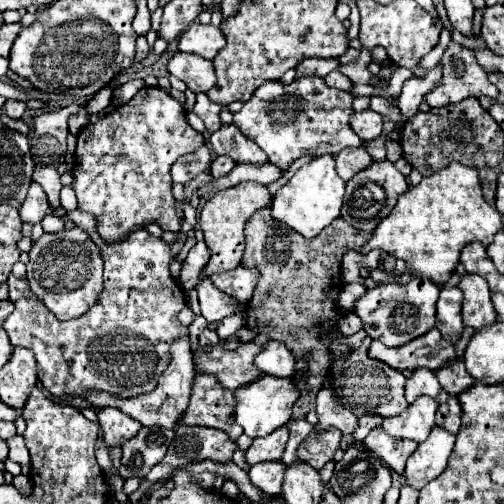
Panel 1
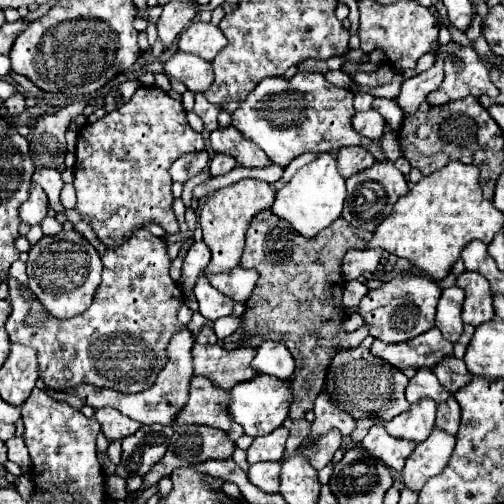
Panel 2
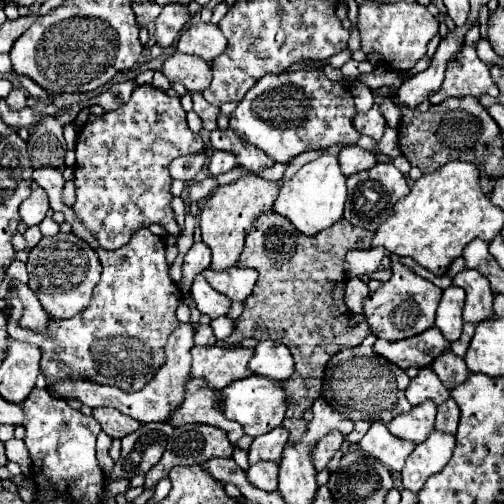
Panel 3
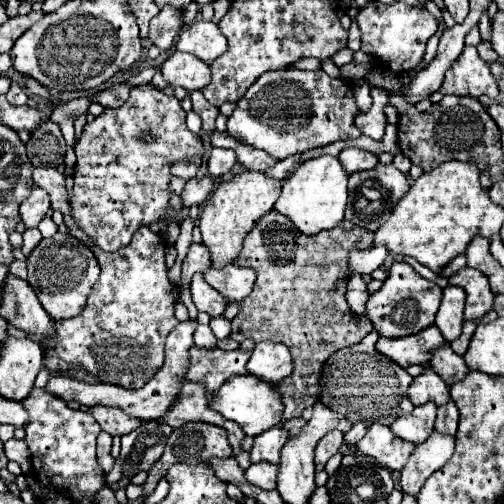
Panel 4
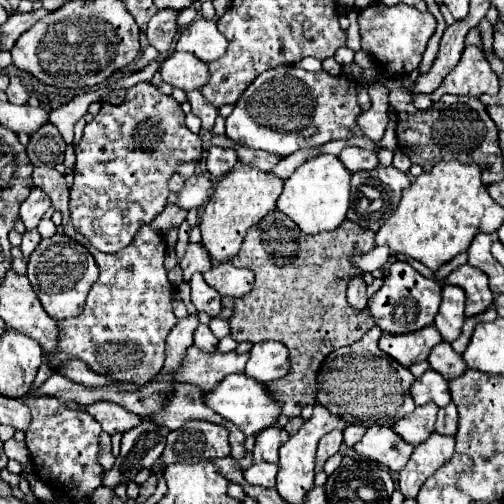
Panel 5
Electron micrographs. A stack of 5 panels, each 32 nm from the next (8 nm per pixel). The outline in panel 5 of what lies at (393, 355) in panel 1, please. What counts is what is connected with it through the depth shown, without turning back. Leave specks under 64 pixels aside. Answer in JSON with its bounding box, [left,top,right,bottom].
[380,326,442,366]

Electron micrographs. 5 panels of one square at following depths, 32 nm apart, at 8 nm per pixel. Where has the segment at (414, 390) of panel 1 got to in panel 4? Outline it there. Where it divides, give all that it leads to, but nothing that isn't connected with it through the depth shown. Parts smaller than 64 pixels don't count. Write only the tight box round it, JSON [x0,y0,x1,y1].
[408,368,450,406]

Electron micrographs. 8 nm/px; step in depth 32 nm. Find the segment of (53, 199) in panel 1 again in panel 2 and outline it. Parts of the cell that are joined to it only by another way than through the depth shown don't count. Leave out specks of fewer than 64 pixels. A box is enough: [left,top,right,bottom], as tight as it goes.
[32,168,64,204]

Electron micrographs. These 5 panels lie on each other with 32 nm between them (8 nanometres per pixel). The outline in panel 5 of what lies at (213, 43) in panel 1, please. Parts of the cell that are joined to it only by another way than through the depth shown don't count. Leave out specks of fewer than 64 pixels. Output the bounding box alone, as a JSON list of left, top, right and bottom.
[176,18,226,64]

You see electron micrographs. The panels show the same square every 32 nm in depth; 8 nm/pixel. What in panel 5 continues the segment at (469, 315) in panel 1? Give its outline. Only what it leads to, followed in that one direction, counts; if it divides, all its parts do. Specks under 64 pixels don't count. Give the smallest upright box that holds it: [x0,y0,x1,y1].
[444,264,494,316]

